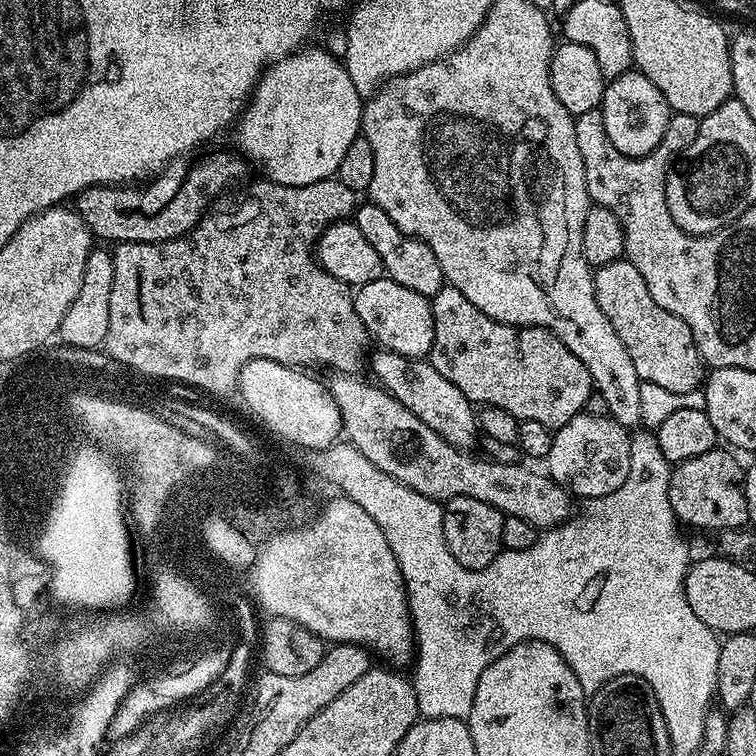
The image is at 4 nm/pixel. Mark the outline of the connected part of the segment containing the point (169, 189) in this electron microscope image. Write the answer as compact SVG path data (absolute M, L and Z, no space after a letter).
M235 151L203 152L196 154L201 156L173 160L163 172L143 186L97 184L95 188L88 188L75 197L74 211L100 242L157 244L184 236L231 189L228 187L244 176L246 160L243 155Z

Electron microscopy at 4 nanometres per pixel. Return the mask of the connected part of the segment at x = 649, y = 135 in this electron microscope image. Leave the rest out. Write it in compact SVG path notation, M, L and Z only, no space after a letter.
M635 70L623 72L605 83L599 110L610 142L614 142L614 146L627 156L645 156L653 152L658 142L662 142L662 134L666 134L670 115L662 90L658 90L646 74Z

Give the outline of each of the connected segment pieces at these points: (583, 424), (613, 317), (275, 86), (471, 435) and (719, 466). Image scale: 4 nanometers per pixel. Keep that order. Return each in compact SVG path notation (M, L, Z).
M581 414L570 418L566 426L553 431L546 472L553 482L566 489L573 497L593 500L606 494L614 494L614 490L618 490L618 486L626 482L631 461L632 436L629 429L623 428L609 415L592 417Z
M626 258L610 262L593 271L592 281L598 306L602 306L602 314L610 318L614 334L622 338L622 346L626 346L641 381L654 383L676 394L686 394L703 385L706 365L700 357L698 346L692 340L690 326L686 326L682 318L670 314L670 310L662 310L658 302L650 298L646 281L632 263Z
M308 47L273 60L264 69L234 128L239 151L249 161L256 160L257 166L264 171L261 173L273 184L282 186L310 186L310 182L333 179L338 166L342 166L350 142L362 132L364 104L358 90L354 90L354 82L350 82L350 74L326 49Z
M376 350L371 353L370 368L371 364L373 372L371 375L378 381L380 387L385 388L394 398L398 398L398 402L402 402L406 410L422 418L422 422L426 422L426 426L430 426L434 434L446 438L446 442L450 442L450 446L455 448L472 450L475 449L472 448L475 444L477 447L477 409L472 401L466 398L466 394L462 394L462 390L458 390L454 382L442 378L442 374L438 374L438 370L434 370L434 366L427 359L408 360L402 354Z
M717 446L698 458L675 465L671 469L670 506L681 525L692 528L716 528L715 530L740 530L749 523L746 494L744 493L744 472L742 464L731 456L731 451Z

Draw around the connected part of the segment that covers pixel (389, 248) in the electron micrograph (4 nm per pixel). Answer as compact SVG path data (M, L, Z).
M361 203L354 213L354 223L358 226L358 230L362 230L366 242L370 242L374 250L378 250L378 258L382 258L387 279L429 298L446 286L442 266L438 266L438 258L434 258L434 250L430 250L426 242L402 234L402 230L398 230L398 226L390 222L390 217L377 204Z

